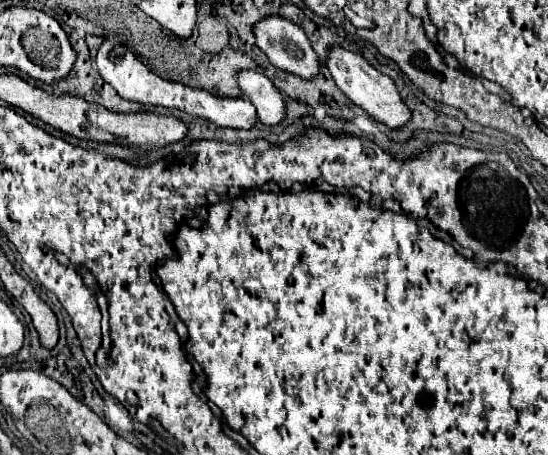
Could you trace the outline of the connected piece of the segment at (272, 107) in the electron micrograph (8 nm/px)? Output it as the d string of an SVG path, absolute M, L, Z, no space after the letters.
M240 71L238 85L242 93L258 109L258 117L264 125L280 125L286 117L286 101L274 83L256 71Z

